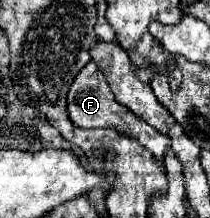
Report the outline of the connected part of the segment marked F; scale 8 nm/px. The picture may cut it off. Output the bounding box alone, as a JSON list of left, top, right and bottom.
[67,61,171,165]

